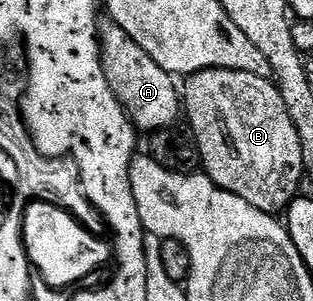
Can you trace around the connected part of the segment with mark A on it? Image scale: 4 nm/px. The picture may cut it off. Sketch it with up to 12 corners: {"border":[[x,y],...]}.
{"border":[[109,17],[108,85],[142,133],[173,128],[180,87]]}

